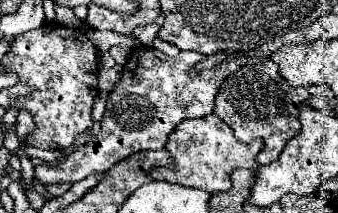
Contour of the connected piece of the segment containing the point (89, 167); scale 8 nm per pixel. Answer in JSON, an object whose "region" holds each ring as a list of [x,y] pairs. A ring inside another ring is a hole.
{"region":[[[140,46],[130,52],[128,62],[124,64],[122,78],[116,88],[110,92],[106,100],[106,112],[100,122],[98,136],[76,148],[66,160],[60,164],[36,166],[34,178],[42,184],[56,182],[78,182],[92,174],[102,174],[110,170],[116,162],[126,156],[142,150],[162,150],[168,134],[186,118],[204,118],[214,110],[214,98],[222,80],[234,70],[254,64],[248,56],[234,54],[230,60],[222,60],[220,64],[200,70],[194,74],[194,66],[202,62],[204,56],[198,52],[180,52],[178,56],[166,56],[156,48]]]}

